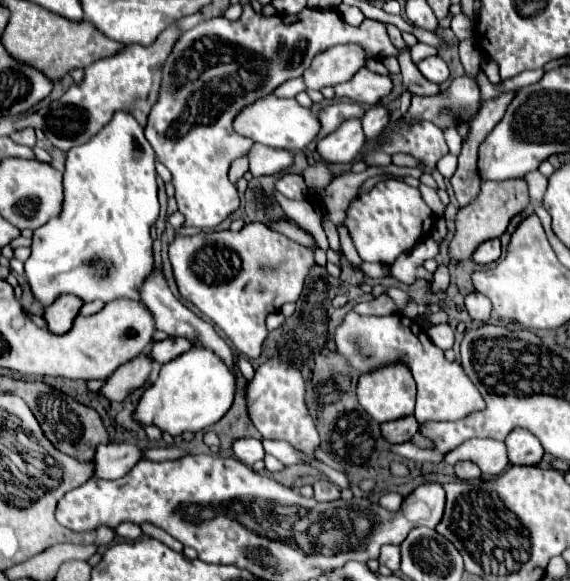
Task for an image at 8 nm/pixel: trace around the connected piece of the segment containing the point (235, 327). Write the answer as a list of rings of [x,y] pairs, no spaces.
[[[248,223],[248,225],[244,225],[244,229],[238,231],[238,233],[234,233],[234,231],[210,231],[210,233],[200,233],[200,235],[194,235],[194,237],[182,237],[182,235],[178,235],[178,237],[174,239],[174,243],[170,245],[170,263],[172,263],[172,269],[174,269],[174,279],[176,279],[176,285],[178,285],[180,295],[182,295],[188,303],[192,303],[194,307],[198,307],[200,313],[202,313],[206,319],[210,319],[216,327],[220,327],[220,329],[228,335],[228,339],[234,343],[234,347],[236,347],[240,353],[244,353],[244,355],[250,357],[250,359],[256,359],[256,357],[260,355],[262,343],[264,343],[264,339],[266,339],[266,335],[268,335],[266,325],[264,325],[266,317],[268,317],[270,313],[278,313],[284,303],[296,303],[296,301],[298,301],[298,297],[300,297],[300,293],[302,293],[302,287],[304,287],[304,277],[306,277],[308,269],[310,269],[312,263],[314,263],[314,251],[306,249],[304,245],[298,245],[296,241],[288,239],[288,237],[282,235],[282,233],[272,231],[270,227],[266,227],[266,225],[262,225],[262,223]]]

